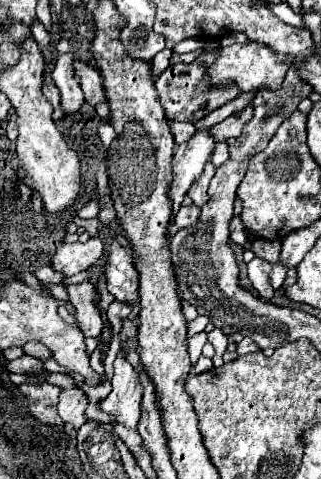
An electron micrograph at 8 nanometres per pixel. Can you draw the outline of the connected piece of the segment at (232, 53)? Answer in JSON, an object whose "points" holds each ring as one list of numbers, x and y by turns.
{"points":[[247,41,243,45,233,43,229,47,221,47,219,55,217,55,217,61,207,71,211,75,213,85,235,81,241,87,241,91,249,91,249,89,257,89,257,87,275,89,277,85,283,83,283,77,285,77,291,63,293,63,293,59,289,55,279,55,265,43]]}

